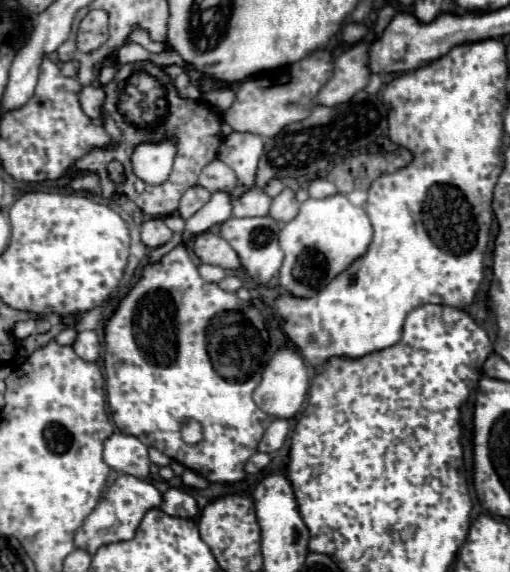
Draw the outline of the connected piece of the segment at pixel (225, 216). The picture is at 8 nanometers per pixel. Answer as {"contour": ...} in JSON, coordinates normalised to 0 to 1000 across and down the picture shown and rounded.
{"contour":[[[457,332],[414,339],[414,350],[382,378],[375,378],[367,385],[359,420],[375,416],[378,409],[398,409],[398,406],[414,402],[418,395],[449,385],[453,371],[457,371],[457,350],[461,350]]]}

